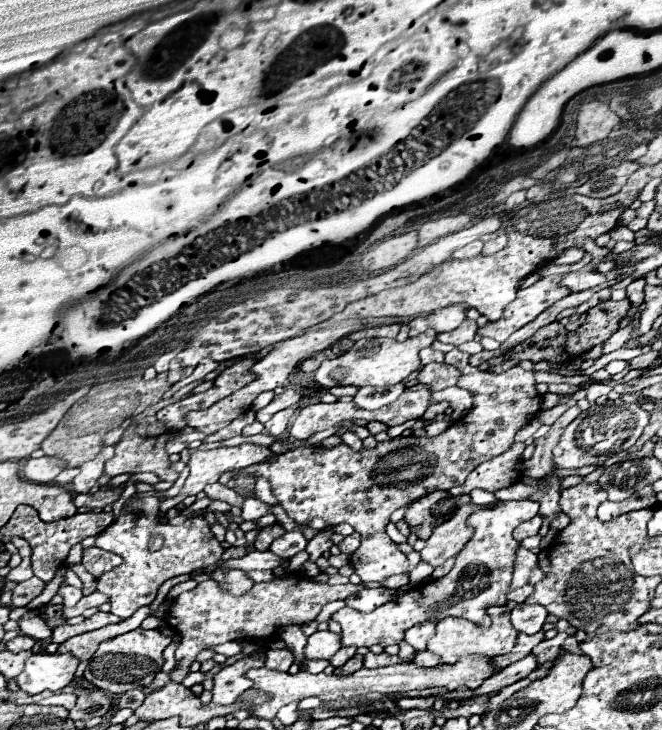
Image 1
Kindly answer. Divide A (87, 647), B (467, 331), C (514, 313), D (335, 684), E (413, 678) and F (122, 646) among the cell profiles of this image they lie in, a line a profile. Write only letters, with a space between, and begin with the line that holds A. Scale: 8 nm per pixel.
A
B
C
D E
F

